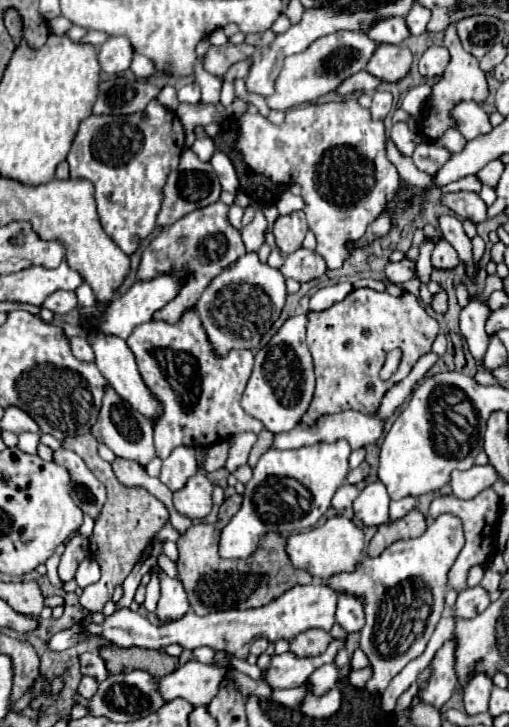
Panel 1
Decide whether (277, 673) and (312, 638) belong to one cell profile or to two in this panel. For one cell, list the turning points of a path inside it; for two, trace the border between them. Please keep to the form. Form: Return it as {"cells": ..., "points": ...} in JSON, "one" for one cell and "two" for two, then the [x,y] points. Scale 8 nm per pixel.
{"cells":"two","points":[[290,650],[299,657],[310,657],[320,655],[321,653],[323,653],[323,651],[325,651],[325,649],[327,649],[332,639]]}

